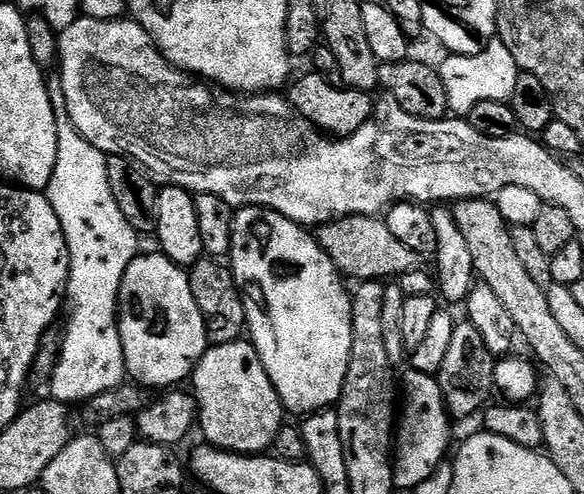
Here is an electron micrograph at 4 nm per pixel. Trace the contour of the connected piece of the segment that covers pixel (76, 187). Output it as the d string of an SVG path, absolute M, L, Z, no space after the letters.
M58 80L48 82L48 95L58 128L58 160L46 193L58 216L58 224L62 224L70 252L66 302L69 307L72 305L64 342L62 338L56 367L52 369L51 397L65 404L80 404L125 381L124 349L118 321L120 285L126 268L141 253L142 238L130 220L122 216L122 208L118 208L114 192L110 192L108 158L74 128L66 112L66 92L62 92Z

